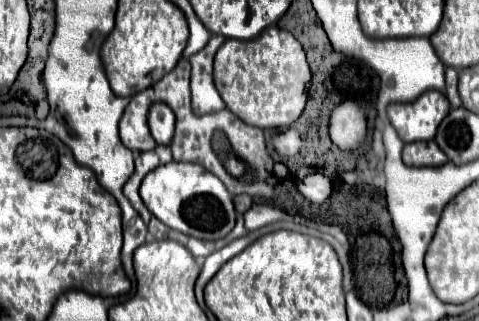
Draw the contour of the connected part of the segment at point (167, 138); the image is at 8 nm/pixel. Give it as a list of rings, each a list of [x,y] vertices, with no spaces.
[[[153,104],[149,112],[149,128],[157,144],[169,146],[175,134],[175,114],[165,104]]]

